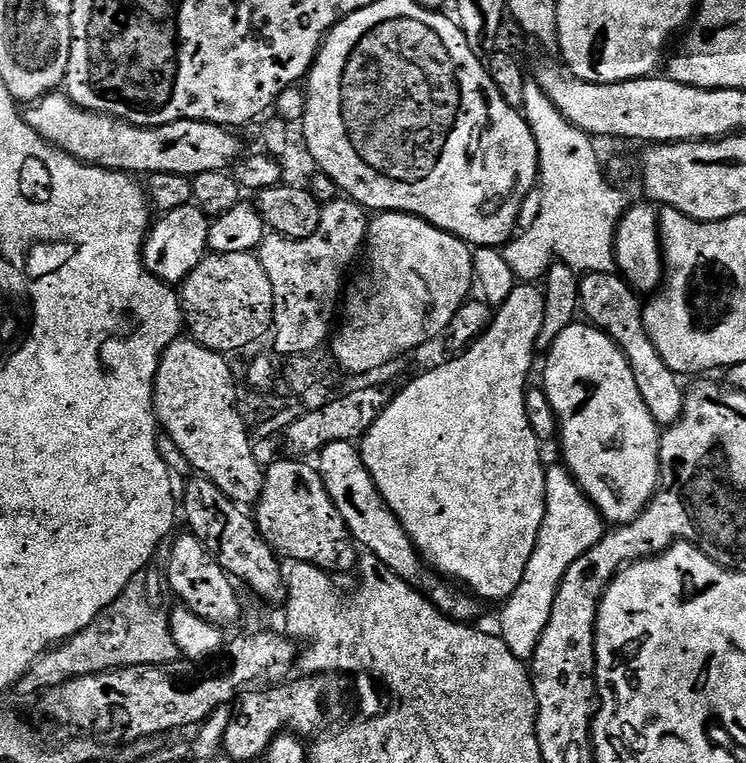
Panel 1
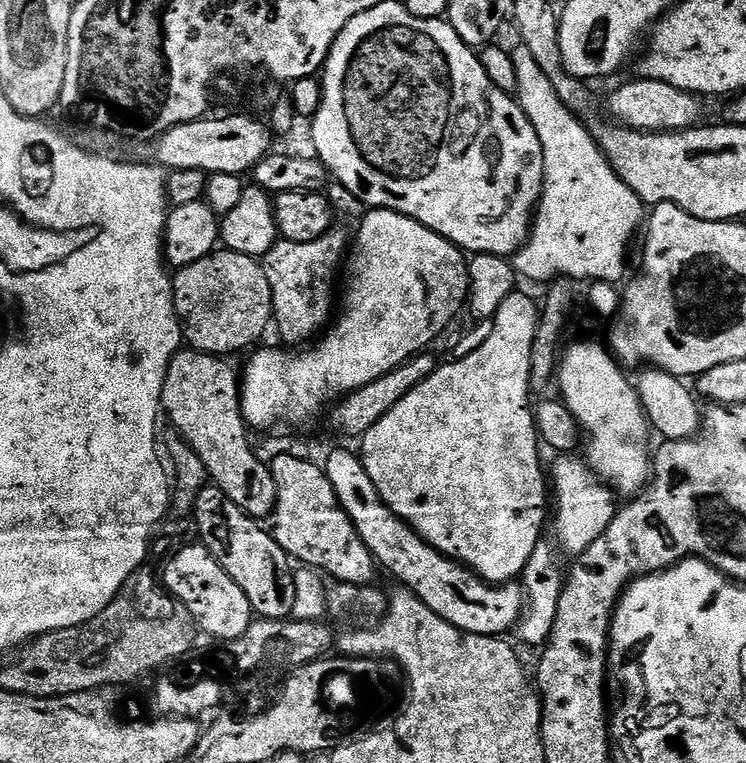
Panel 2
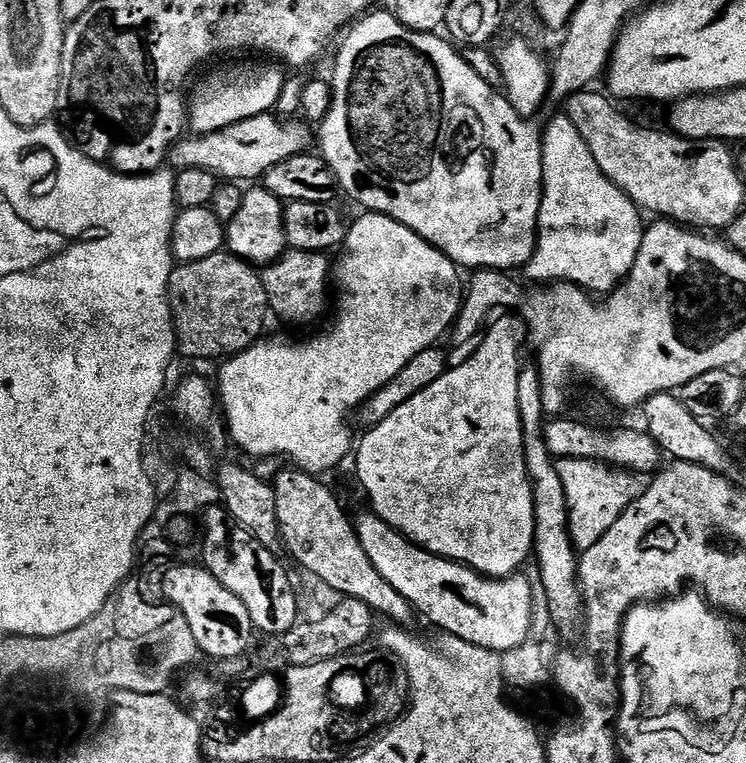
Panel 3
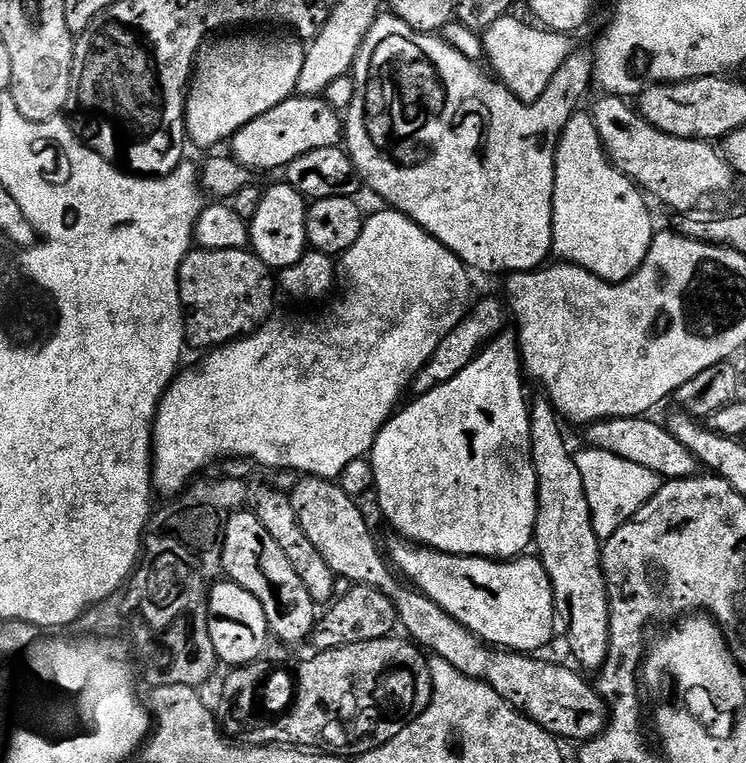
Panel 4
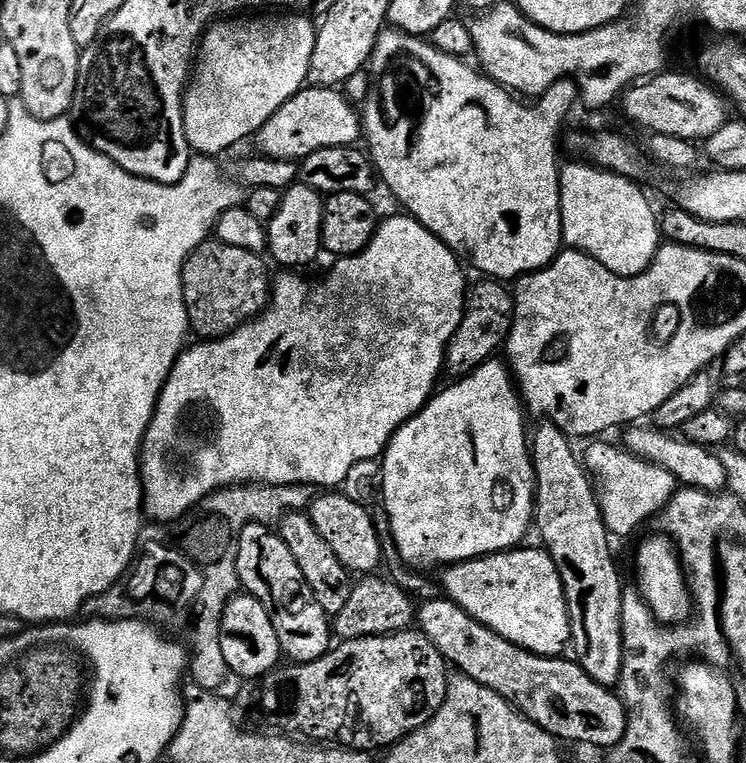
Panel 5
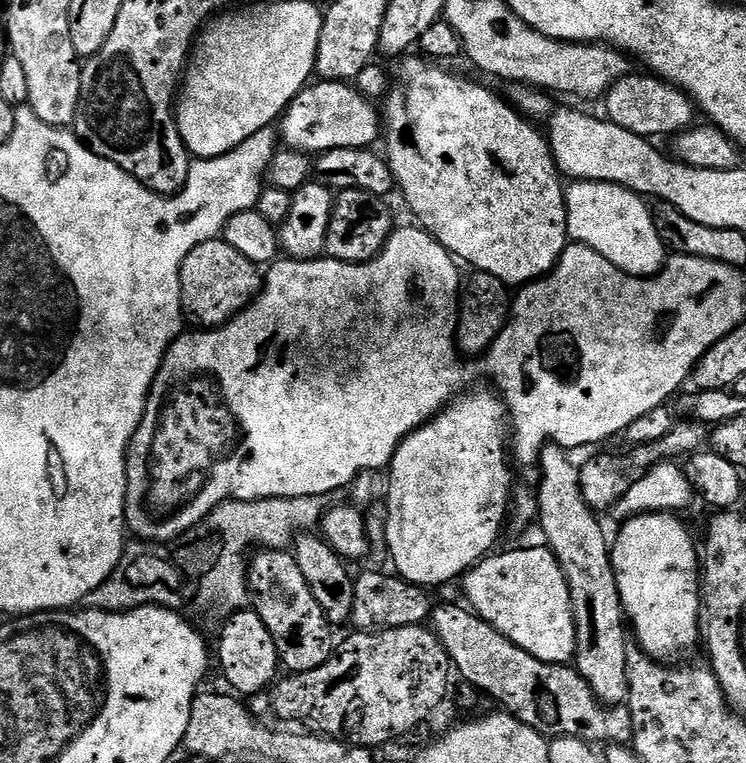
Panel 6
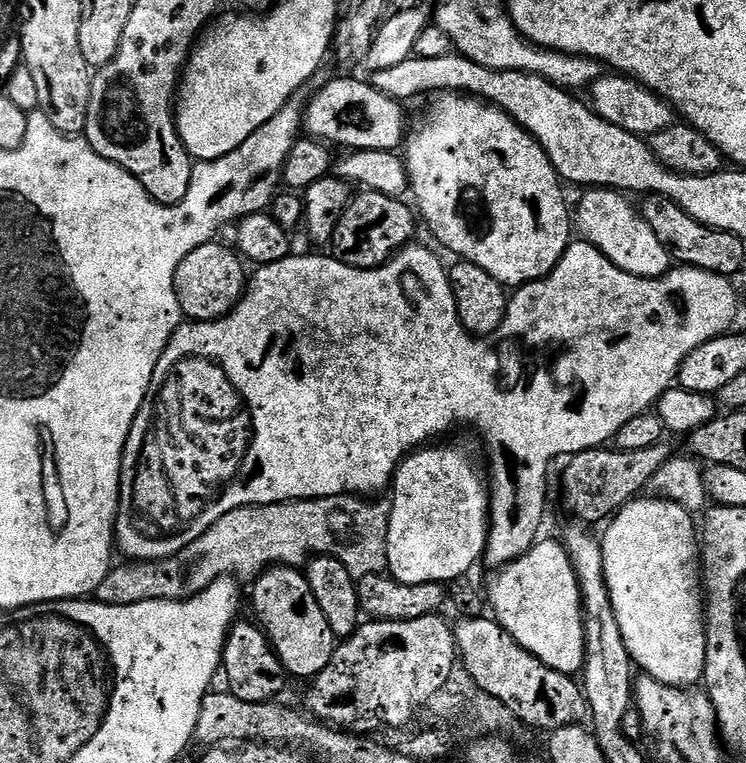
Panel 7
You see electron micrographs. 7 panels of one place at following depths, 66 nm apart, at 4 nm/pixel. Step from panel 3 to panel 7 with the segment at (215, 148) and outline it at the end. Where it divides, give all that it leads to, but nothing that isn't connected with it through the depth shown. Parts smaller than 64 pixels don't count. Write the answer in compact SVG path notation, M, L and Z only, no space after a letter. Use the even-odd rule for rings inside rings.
M332 80L325 88L316 92L316 97L309 102L308 108L302 112L302 128L309 137L315 138L329 146L341 144L344 150L388 151L399 149L405 143L404 108L399 100L393 100L384 93L372 87L364 80Z

